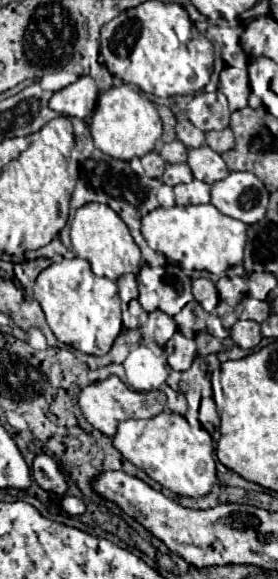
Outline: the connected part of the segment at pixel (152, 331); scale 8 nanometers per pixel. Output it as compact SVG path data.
M161 310L149 312L149 320L143 324L143 338L151 338L163 346L173 336L173 332L177 332L177 324L171 316Z

